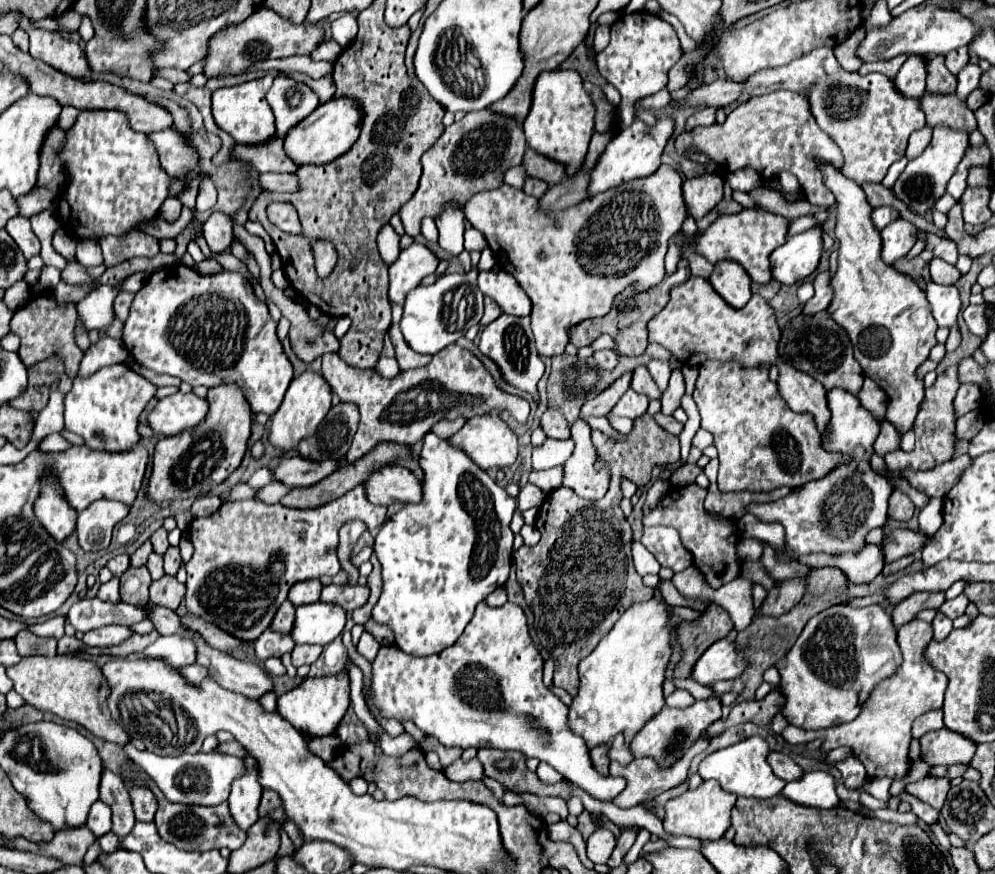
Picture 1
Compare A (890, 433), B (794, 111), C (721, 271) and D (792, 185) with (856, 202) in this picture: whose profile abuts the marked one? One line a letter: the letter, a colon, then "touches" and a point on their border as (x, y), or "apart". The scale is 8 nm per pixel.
A: touches (893, 425)
B: touches (825, 182)
C: apart
D: apart

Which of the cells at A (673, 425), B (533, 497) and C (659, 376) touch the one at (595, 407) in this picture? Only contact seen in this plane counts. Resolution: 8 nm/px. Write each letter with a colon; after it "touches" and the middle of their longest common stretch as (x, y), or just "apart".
A: apart
B: apart
C: apart

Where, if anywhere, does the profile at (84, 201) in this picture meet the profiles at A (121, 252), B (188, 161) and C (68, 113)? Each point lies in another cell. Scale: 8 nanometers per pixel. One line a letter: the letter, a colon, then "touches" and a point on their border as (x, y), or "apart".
A: touches (117, 236)
B: touches (157, 156)
C: touches (74, 123)

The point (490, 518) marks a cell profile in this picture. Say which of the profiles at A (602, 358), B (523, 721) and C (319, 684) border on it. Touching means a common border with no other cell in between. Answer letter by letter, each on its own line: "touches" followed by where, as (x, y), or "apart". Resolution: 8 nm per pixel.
A: apart
B: touches (446, 647)
C: apart

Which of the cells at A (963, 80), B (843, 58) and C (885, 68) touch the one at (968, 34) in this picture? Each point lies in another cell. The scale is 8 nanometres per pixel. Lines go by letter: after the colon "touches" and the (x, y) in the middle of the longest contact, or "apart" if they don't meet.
A: apart
B: touches (858, 45)
C: touches (886, 60)

